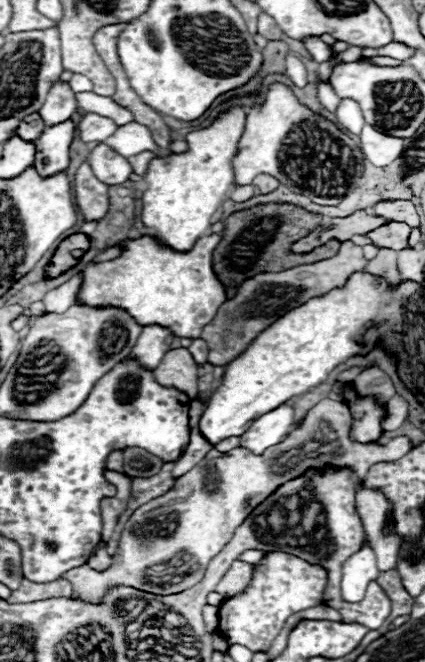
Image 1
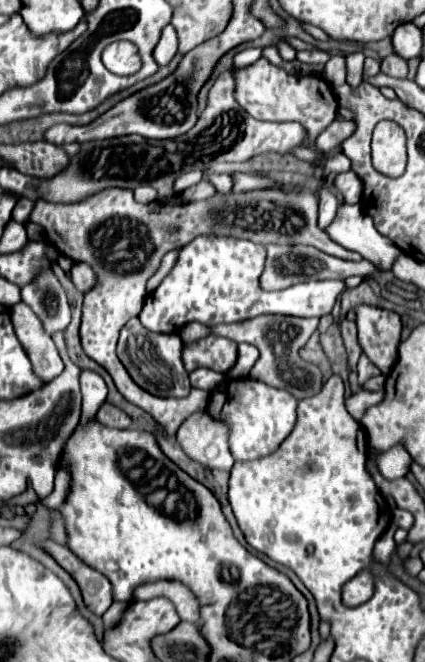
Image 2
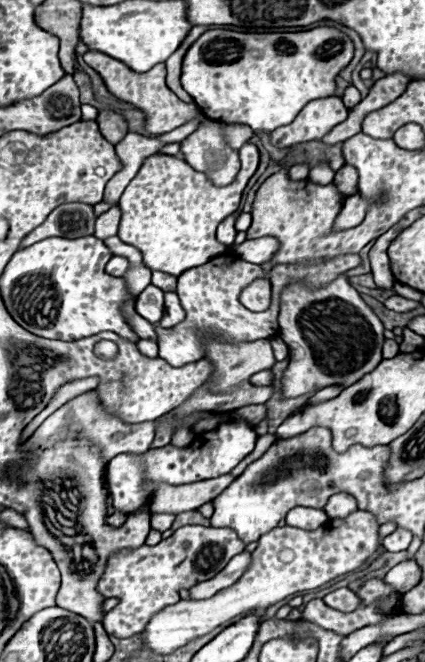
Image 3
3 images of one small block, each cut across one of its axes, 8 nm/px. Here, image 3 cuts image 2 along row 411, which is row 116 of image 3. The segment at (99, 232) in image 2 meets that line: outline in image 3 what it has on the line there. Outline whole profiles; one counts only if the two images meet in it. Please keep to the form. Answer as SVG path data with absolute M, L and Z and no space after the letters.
M88 50L84 54L84 62L102 76L102 80L104 80L104 84L110 90L112 96L116 96L118 100L128 102L128 104L136 106L140 112L144 112L144 116L146 116L146 132L152 134L152 136L170 132L170 130L174 130L174 128L178 128L178 126L202 116L202 110L196 104L186 104L180 98L176 98L176 94L170 92L170 88L166 86L166 80L164 80L166 78L164 64L158 64L152 70L138 74L138 72L132 72L122 62L110 58L110 56L102 54L102 52L94 52L94 50Z

